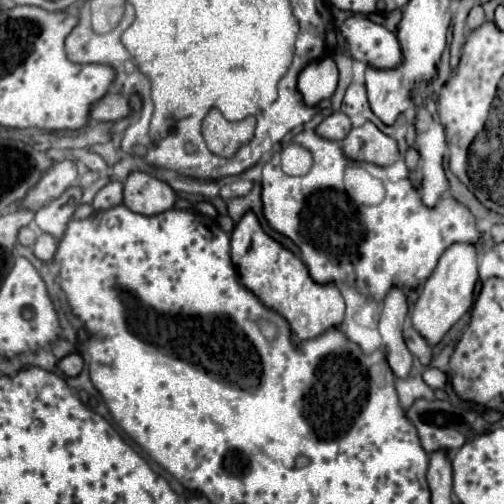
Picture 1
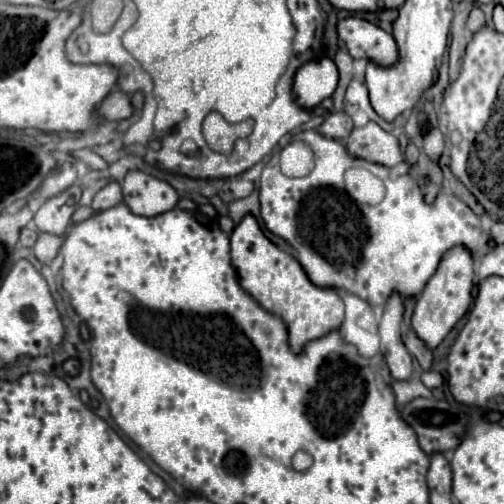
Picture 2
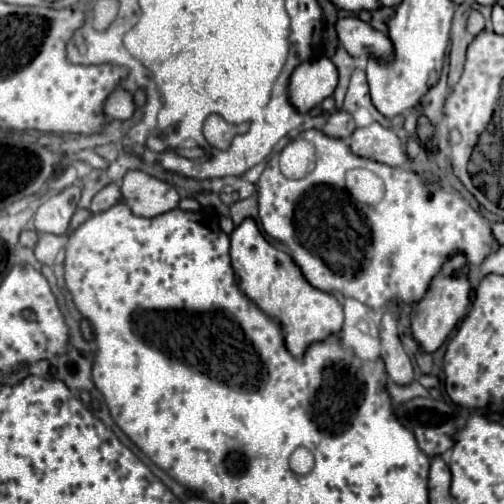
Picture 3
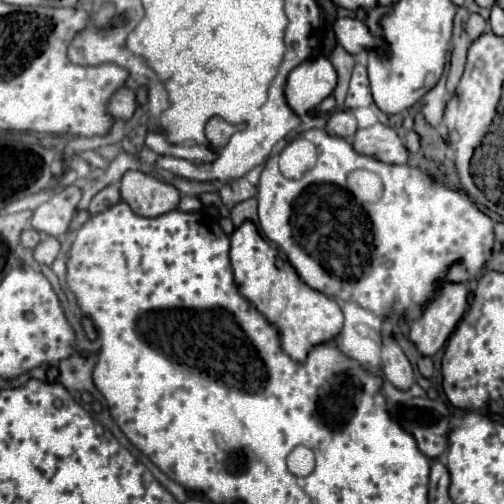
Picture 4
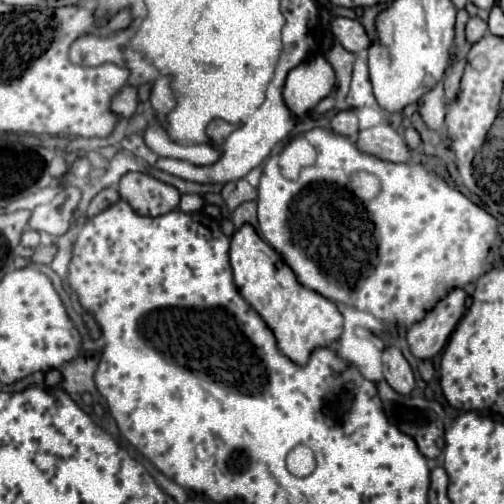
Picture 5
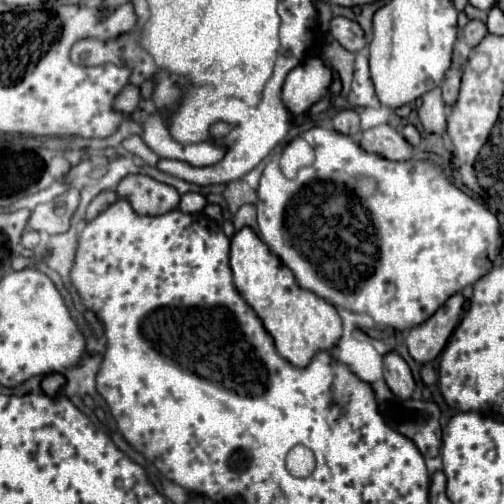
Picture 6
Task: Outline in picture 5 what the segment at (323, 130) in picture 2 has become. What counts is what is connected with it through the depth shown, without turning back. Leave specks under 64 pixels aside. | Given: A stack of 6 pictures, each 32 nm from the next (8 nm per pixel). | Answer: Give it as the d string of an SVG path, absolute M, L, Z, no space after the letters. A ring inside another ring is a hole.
M342 110L342 112L336 112L330 120L330 130L334 134L340 134L340 136L346 136L346 138L356 138L358 134L358 118L352 110Z

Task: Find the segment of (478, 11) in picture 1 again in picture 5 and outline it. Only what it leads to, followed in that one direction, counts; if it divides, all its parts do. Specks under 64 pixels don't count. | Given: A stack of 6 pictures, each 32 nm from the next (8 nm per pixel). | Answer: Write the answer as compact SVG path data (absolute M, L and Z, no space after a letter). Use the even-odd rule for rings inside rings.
M472 16L472 18L468 20L468 24L466 24L466 38L468 38L470 44L474 44L476 40L480 40L486 32L488 32L488 24L486 24L482 18Z

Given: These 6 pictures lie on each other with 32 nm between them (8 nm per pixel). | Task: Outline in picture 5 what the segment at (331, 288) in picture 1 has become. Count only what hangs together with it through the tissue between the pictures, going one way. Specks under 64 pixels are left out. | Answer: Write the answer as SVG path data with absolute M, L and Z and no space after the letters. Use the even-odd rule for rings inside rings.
M244 224L232 234L230 242L230 264L234 270L234 282L254 310L274 330L278 348L296 364L306 364L312 350L330 346L342 334L342 314L338 306L322 294L302 286L284 262L284 258L268 246L250 224Z

